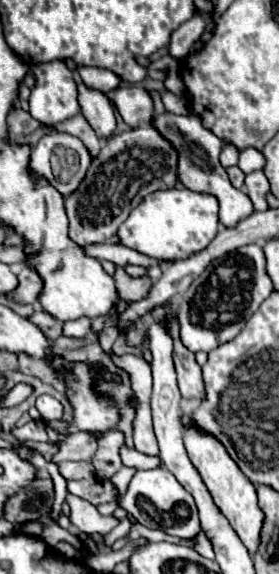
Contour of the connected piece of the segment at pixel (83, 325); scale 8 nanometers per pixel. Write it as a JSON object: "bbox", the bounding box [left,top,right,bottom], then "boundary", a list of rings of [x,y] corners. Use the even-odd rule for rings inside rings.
{"bbox":[64,317,92,339],"boundary":[[[80,317],[78,321],[66,321],[64,323],[64,335],[82,339],[82,337],[88,335],[90,327],[92,327],[92,319],[90,317]]]}

